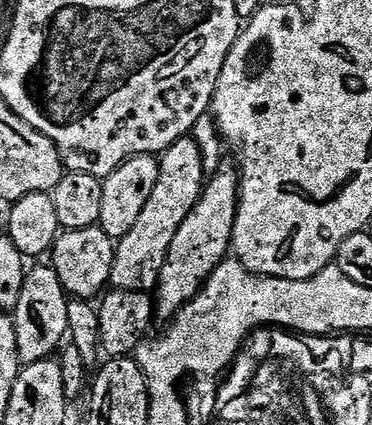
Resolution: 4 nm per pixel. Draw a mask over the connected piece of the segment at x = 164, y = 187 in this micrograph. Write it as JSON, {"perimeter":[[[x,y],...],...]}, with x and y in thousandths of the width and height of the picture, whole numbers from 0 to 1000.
{"perimeter":[[[516,322],[468,332],[435,358],[425,381],[430,395],[425,398],[422,426],[392,473],[392,482],[382,489],[382,504],[363,522],[360,539],[349,539],[349,548],[339,548],[339,558],[317,565],[306,581],[296,666],[315,685],[382,685],[398,689],[411,682],[411,675],[427,664],[430,633],[446,609],[446,595],[457,586],[457,567],[468,567],[468,548],[478,548],[489,520],[500,520],[511,492],[538,471],[538,452],[554,428],[548,365],[538,358],[535,341],[516,329]]]}

